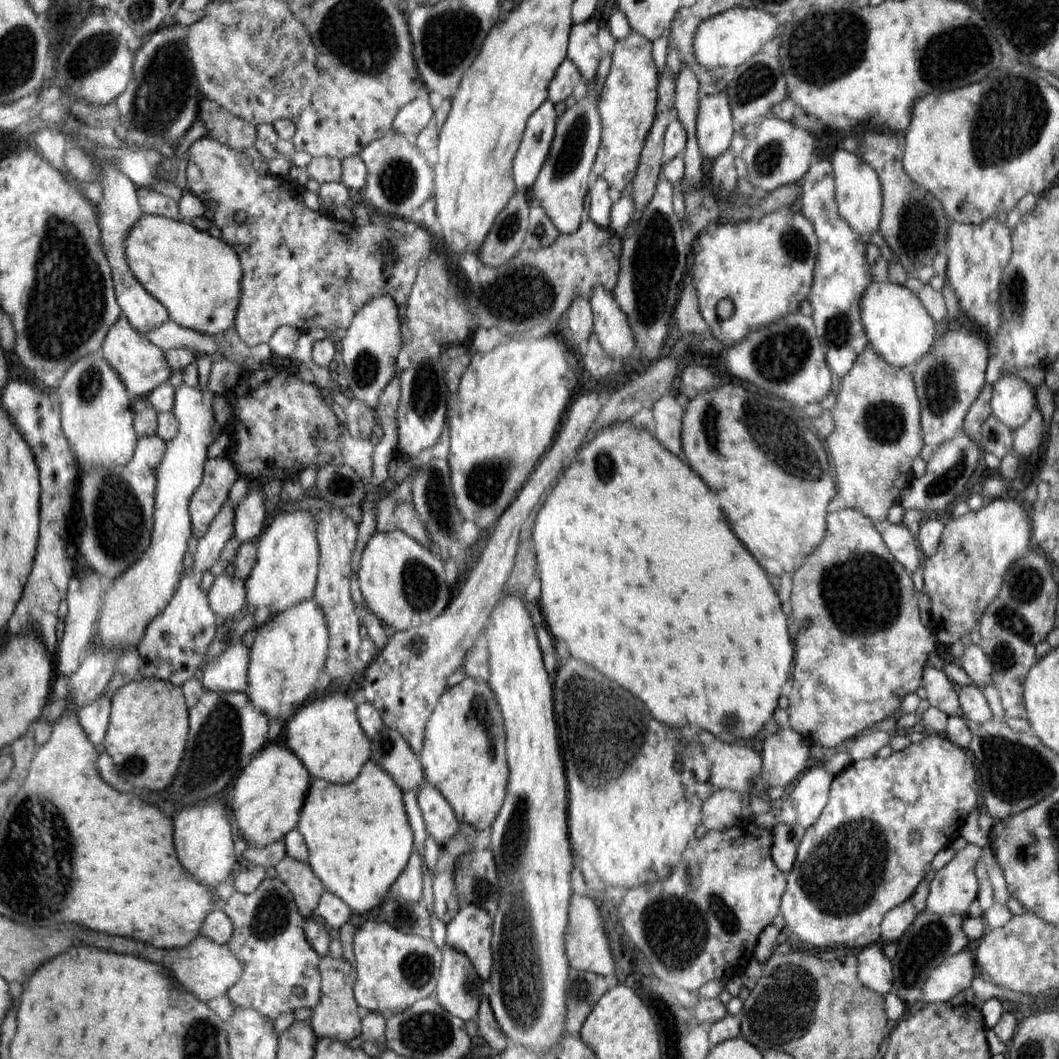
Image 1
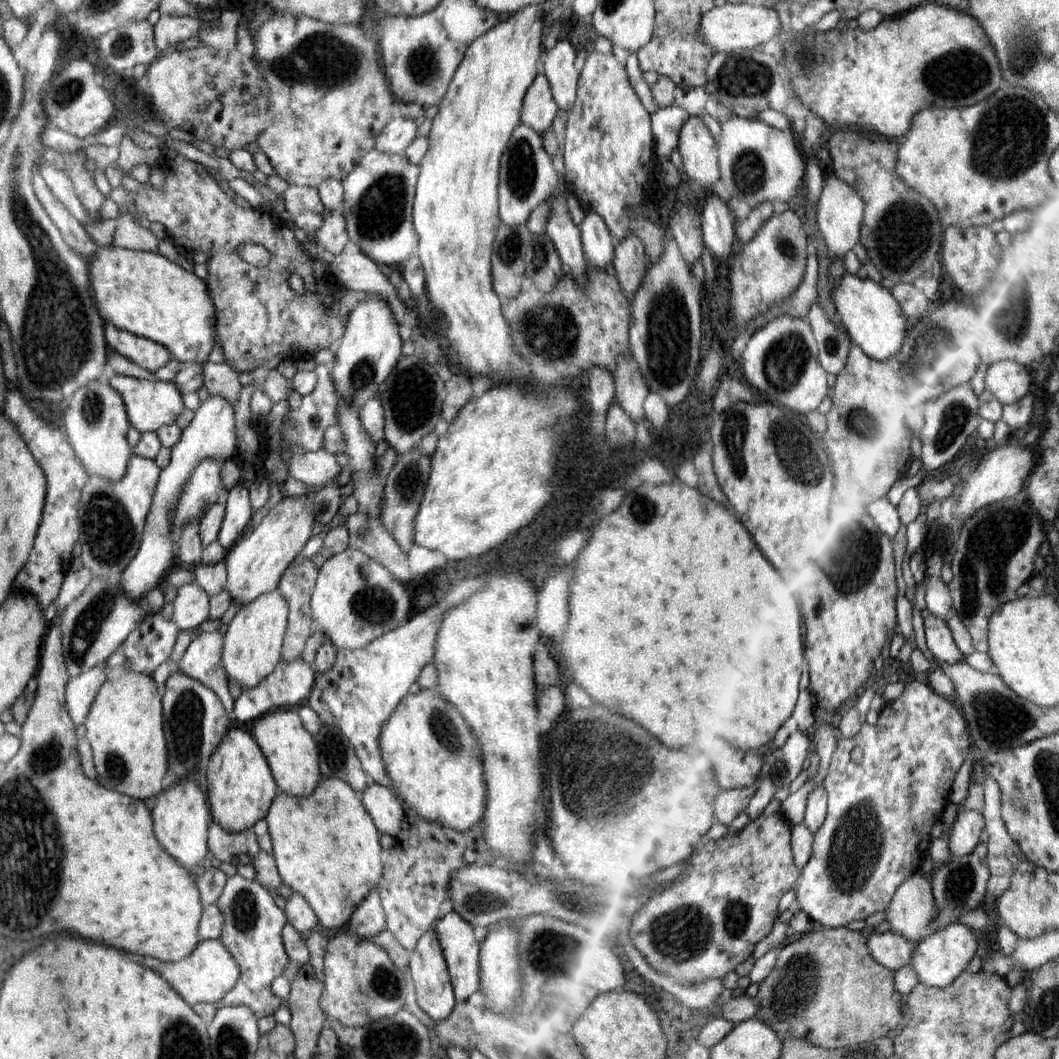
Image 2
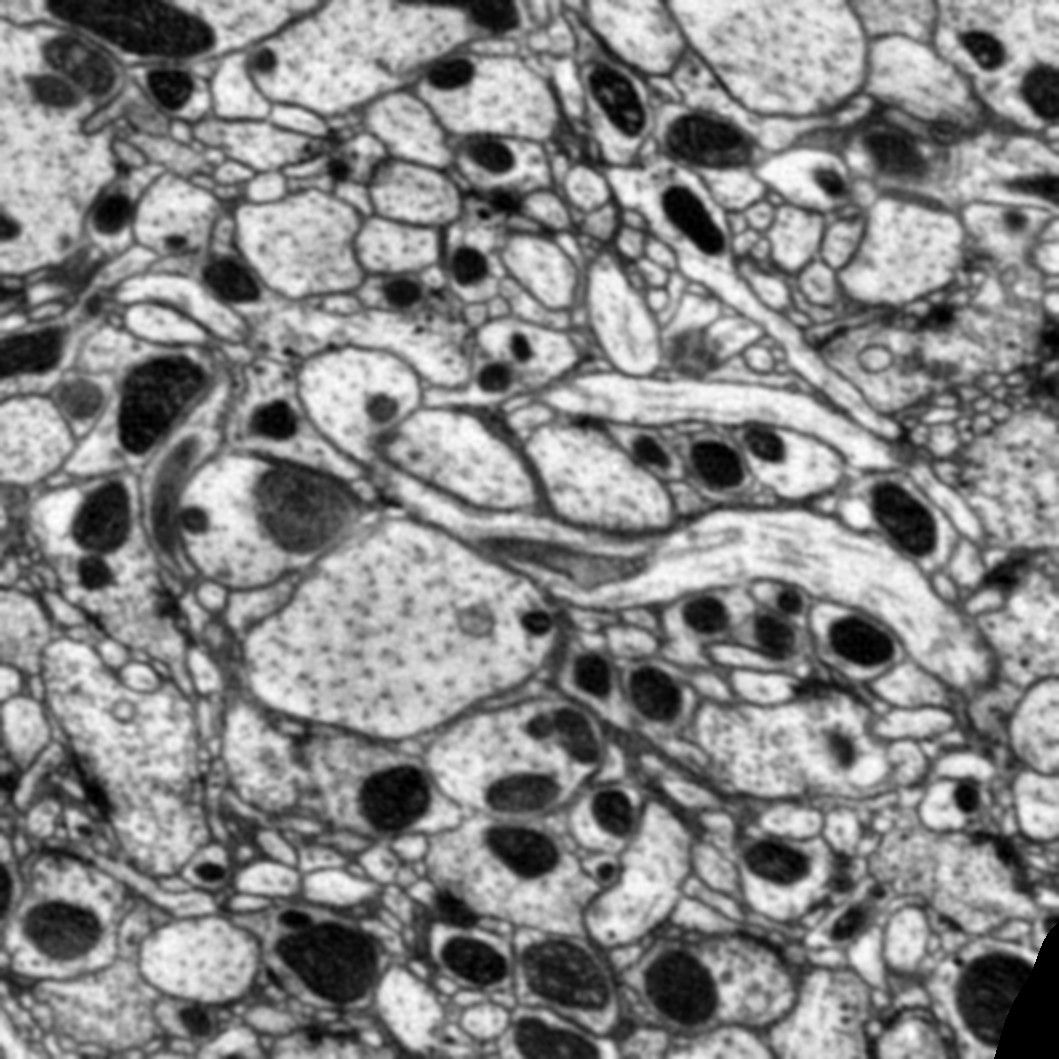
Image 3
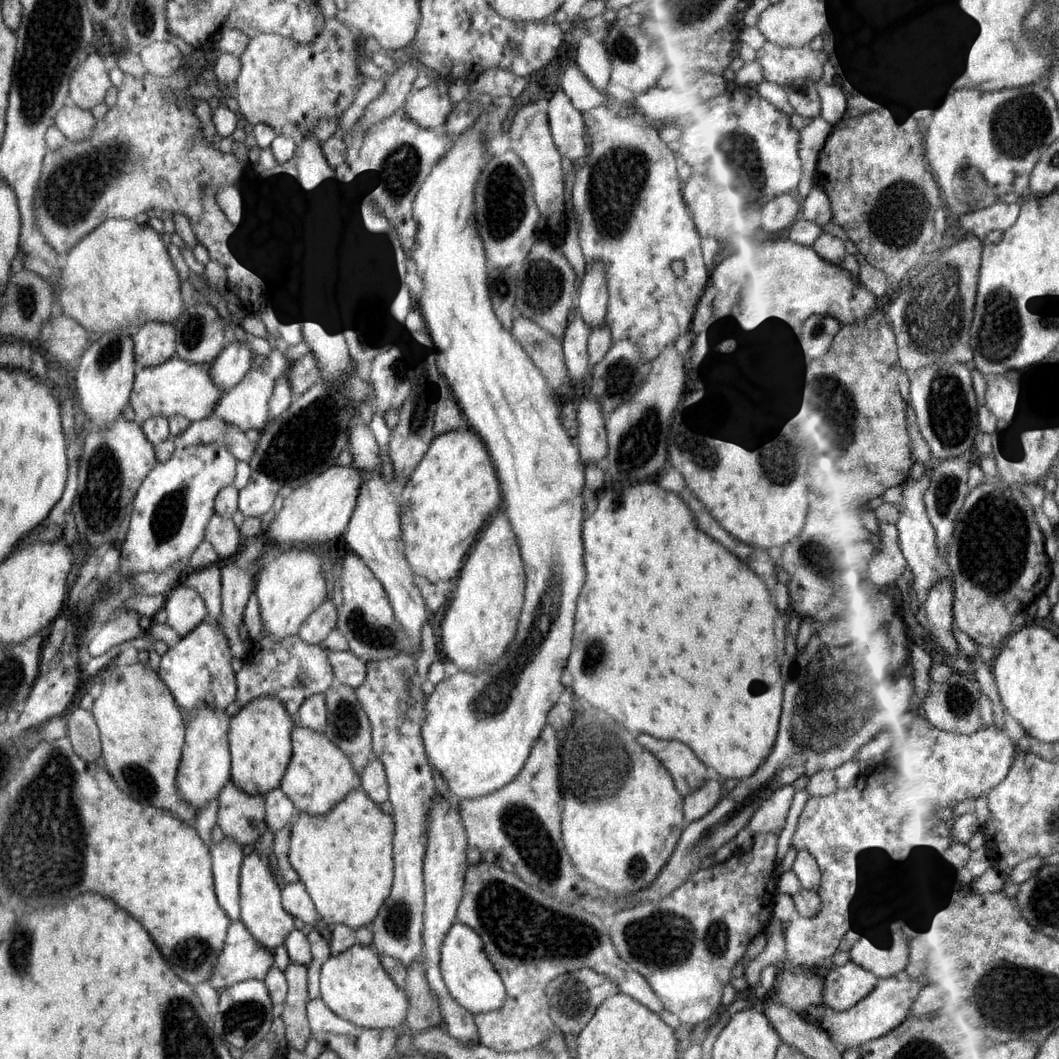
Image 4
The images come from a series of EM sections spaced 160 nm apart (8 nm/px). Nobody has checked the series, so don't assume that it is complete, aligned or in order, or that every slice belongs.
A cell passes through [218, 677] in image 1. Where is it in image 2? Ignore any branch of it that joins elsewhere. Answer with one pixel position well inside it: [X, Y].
[203, 659]

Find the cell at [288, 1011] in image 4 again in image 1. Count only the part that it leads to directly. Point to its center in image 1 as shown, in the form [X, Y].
[337, 1018]

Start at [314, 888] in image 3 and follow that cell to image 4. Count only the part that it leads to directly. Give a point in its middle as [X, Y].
[917, 539]

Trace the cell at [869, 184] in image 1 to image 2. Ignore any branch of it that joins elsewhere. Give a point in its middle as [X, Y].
[840, 212]

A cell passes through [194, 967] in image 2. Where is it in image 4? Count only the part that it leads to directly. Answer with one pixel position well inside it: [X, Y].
[244, 959]

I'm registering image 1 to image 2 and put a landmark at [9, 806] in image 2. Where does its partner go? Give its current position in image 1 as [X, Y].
[26, 806]

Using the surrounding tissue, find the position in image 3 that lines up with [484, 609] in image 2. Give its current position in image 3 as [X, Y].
[477, 466]

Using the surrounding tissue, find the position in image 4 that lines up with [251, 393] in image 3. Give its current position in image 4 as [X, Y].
[503, 847]

